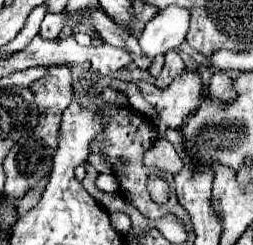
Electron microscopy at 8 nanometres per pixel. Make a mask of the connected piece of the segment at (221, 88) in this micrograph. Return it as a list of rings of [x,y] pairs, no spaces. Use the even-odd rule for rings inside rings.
[[[216,72],[210,80],[210,86],[208,86],[208,94],[216,100],[224,100],[224,102],[234,102],[236,100],[236,90],[234,90],[234,78],[230,78],[230,74],[226,72]]]

